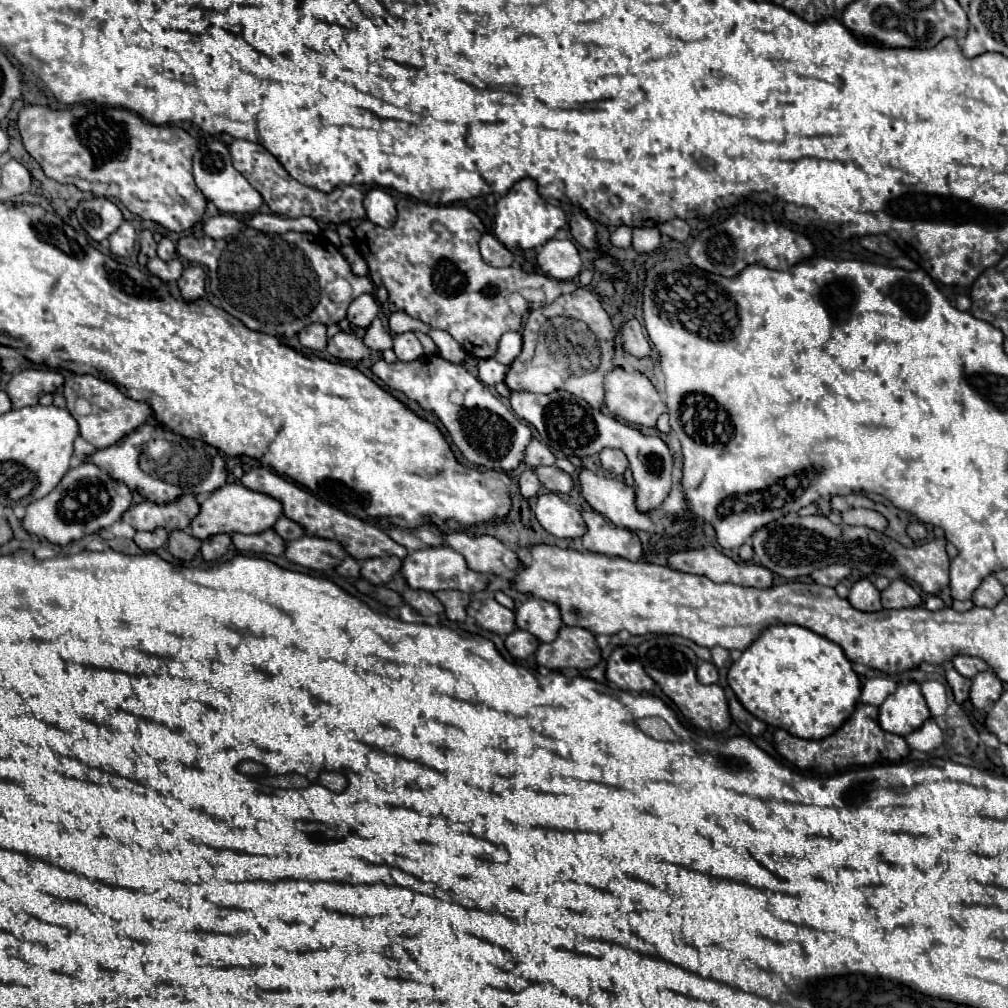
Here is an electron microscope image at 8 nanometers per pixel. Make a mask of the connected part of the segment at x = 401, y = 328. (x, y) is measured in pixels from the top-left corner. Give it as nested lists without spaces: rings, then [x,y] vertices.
[[[393,312],[393,314],[387,318],[387,324],[389,324],[389,330],[395,332],[395,334],[421,332],[421,330],[423,330],[423,324],[417,322],[415,318],[407,316],[405,312]]]

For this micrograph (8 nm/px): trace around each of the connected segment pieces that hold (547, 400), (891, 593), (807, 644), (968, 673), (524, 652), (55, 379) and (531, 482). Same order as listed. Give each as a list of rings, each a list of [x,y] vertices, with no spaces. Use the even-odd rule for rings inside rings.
[[[555,390],[551,394],[531,394],[531,392],[513,392],[511,406],[515,414],[537,428],[541,440],[563,456],[579,456],[589,458],[599,454],[601,448],[619,448],[629,458],[629,468],[633,472],[637,484],[637,508],[647,512],[657,508],[671,490],[671,470],[673,458],[667,444],[659,436],[645,436],[637,428],[625,426],[611,416],[605,416],[601,410],[591,408],[585,400],[575,398],[565,390]]]
[[[893,580],[883,592],[881,592],[883,608],[911,608],[921,604],[919,592],[909,586],[903,580]]]
[[[773,624],[731,664],[727,682],[743,708],[797,738],[831,736],[855,710],[861,684],[841,646],[797,624]]]
[[[953,656],[951,662],[955,670],[965,678],[973,678],[977,672],[989,670],[989,666],[981,658],[973,658],[973,656]]]
[[[517,628],[513,634],[509,634],[505,638],[505,646],[511,652],[511,656],[515,656],[515,658],[529,658],[537,650],[539,638],[535,638],[527,630]]]
[[[27,368],[15,372],[9,380],[9,398],[15,408],[35,406],[47,392],[55,392],[65,382],[63,374],[50,368]]]
[[[527,468],[527,470],[519,476],[519,486],[521,486],[521,494],[523,494],[525,498],[533,498],[533,496],[537,496],[539,490],[541,490],[541,482],[539,482],[537,474],[535,474],[531,468]]]

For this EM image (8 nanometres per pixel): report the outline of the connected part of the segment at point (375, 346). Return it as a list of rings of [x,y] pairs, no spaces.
[[[375,318],[375,320],[371,322],[371,326],[367,328],[367,334],[365,334],[363,340],[365,340],[365,344],[367,344],[371,350],[375,350],[375,352],[383,352],[383,350],[387,350],[387,348],[393,346],[393,338],[391,338],[389,332],[385,330],[381,318]]]

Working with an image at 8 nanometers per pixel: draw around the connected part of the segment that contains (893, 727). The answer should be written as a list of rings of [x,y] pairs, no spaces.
[[[917,682],[899,684],[879,706],[879,724],[885,732],[907,736],[931,718],[927,702]]]

